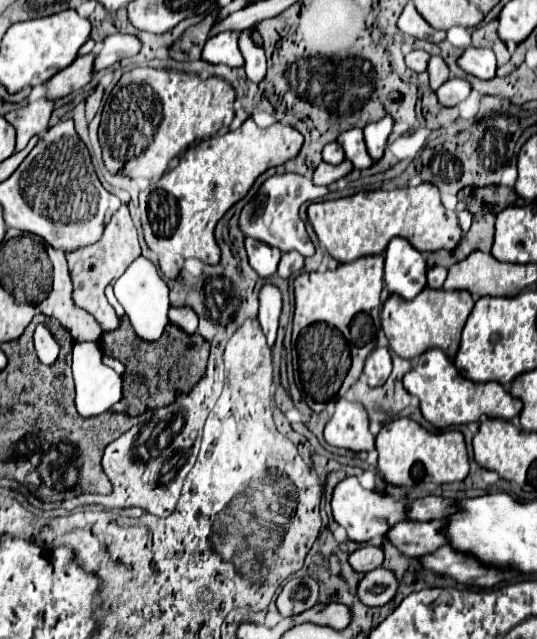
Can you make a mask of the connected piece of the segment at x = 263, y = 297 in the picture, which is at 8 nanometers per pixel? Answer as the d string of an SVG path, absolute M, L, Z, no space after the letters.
M265 284L259 292L259 324L263 334L267 336L269 346L275 346L277 330L279 330L279 316L281 316L281 294L275 286Z

